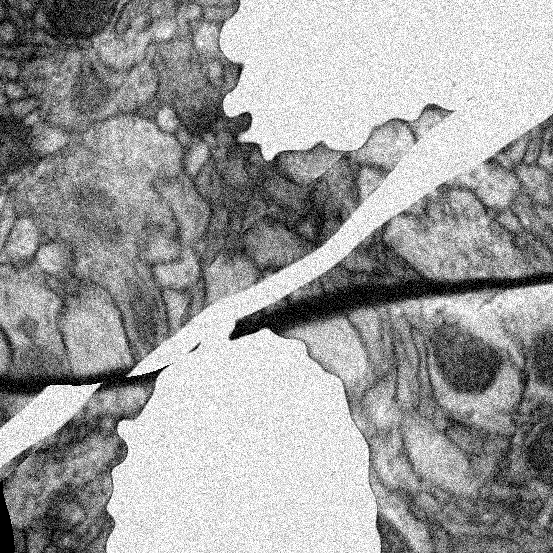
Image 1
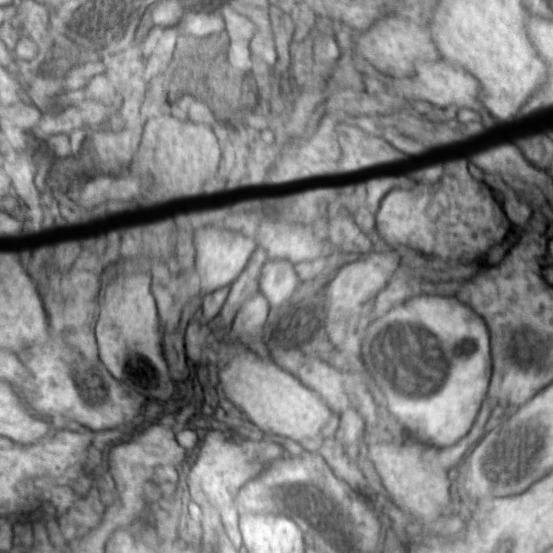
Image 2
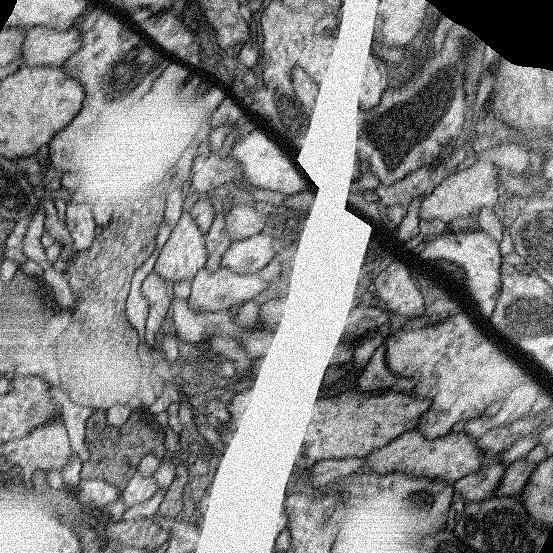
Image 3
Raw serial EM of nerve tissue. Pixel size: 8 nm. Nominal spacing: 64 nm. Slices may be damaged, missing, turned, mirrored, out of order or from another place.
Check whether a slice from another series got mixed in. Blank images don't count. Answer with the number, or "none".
none

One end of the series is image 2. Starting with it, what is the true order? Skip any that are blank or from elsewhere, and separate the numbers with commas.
2, 3, 1

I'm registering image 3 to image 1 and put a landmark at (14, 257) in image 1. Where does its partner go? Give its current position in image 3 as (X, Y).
(76, 200)

